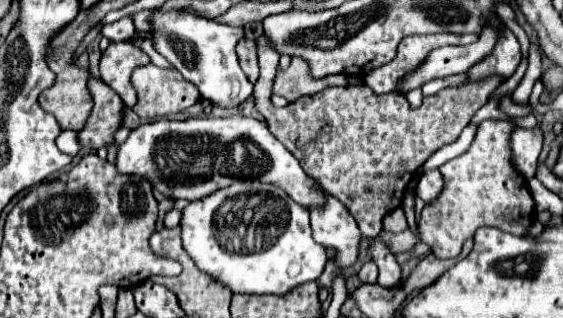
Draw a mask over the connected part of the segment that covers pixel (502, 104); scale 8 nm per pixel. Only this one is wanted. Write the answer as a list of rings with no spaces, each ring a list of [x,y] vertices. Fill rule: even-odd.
[[[504,95],[500,101],[498,101],[498,107],[502,113],[506,113],[508,117],[524,117],[524,115],[530,115],[534,113],[534,109],[528,105],[528,103],[516,103],[512,99],[512,95]]]

